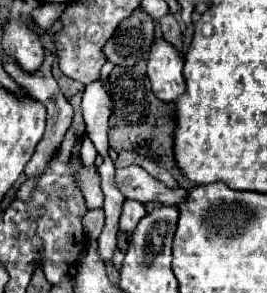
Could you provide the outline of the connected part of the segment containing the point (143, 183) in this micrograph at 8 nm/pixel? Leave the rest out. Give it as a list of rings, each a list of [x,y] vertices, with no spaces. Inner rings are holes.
[[[130,165],[126,169],[116,171],[116,185],[126,199],[136,199],[140,203],[164,203],[164,205],[178,205],[186,199],[188,191],[178,187],[170,189],[164,183],[150,177],[142,167]]]

